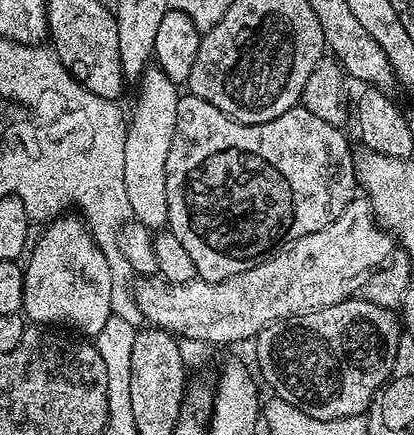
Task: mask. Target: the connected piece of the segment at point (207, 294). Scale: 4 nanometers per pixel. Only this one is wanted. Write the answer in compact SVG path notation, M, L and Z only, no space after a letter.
M357 195L335 223L282 245L251 271L231 275L231 279L219 283L200 279L178 283L161 275L141 277L132 293L150 326L166 329L187 341L204 341L209 347L233 345L248 337L256 338L262 329L277 321L350 300L349 292L354 292L362 278L388 261L394 252L394 238L377 224L367 198Z

